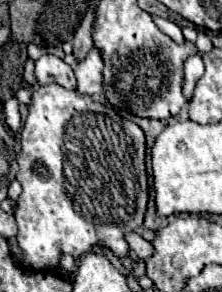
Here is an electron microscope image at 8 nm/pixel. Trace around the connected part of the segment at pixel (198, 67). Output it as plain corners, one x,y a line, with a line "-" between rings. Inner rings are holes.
193,54
183,64
183,92
185,92
185,100
187,102
193,98
193,88
195,88
197,80
201,76
203,76
203,60
201,60
201,54

